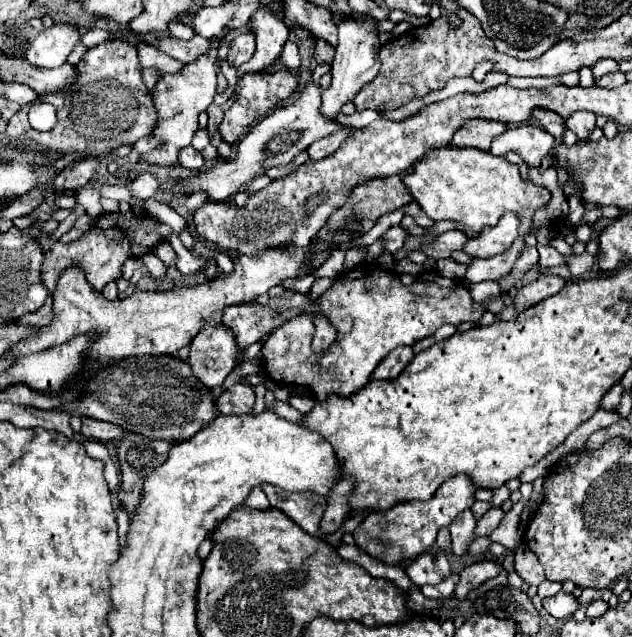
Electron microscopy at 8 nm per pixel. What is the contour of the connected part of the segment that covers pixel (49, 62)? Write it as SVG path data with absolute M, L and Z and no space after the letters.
M54 24L44 28L26 52L26 60L38 68L56 68L66 62L78 42L78 30L72 24Z

